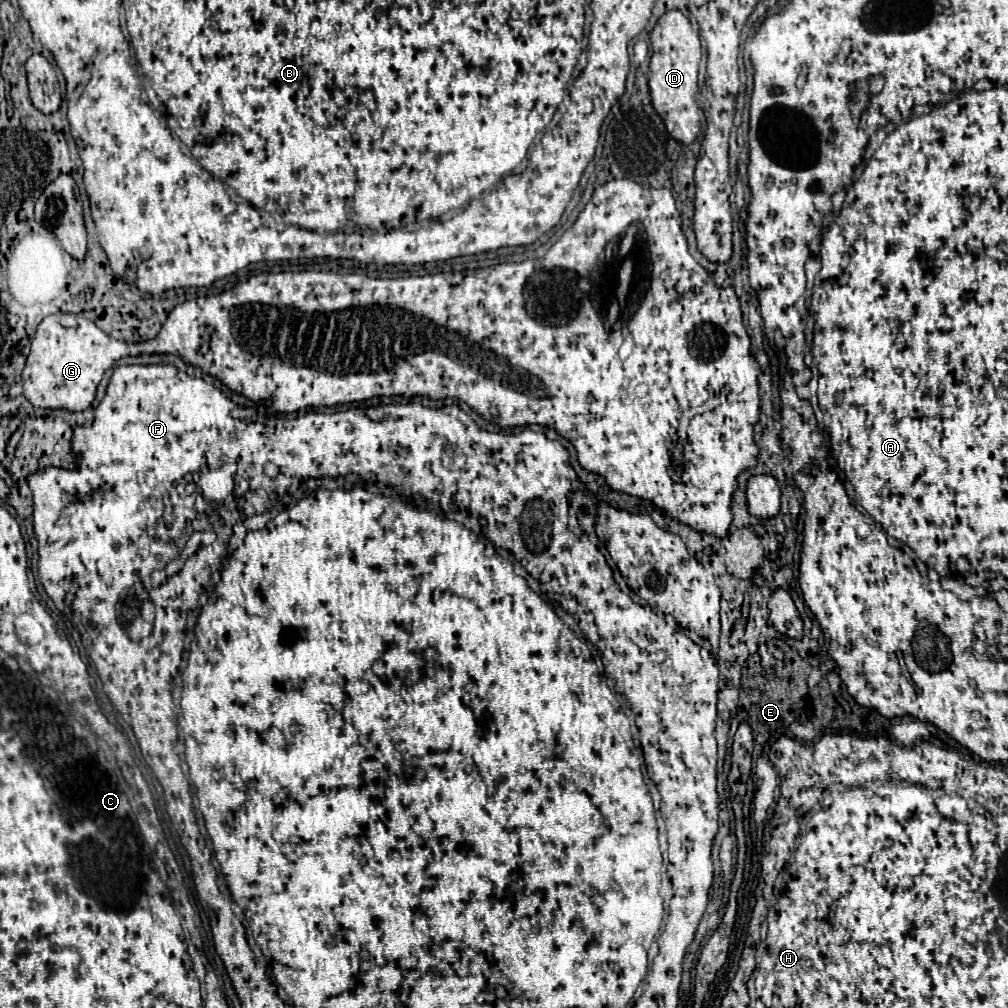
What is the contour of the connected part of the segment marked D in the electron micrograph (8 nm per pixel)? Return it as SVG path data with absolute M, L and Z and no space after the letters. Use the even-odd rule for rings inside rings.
M671 10L663 14L657 22L657 26L651 32L651 46L653 46L653 56L649 64L649 90L651 90L651 102L655 112L661 116L661 120L667 126L667 132L681 144L691 144L697 134L699 134L699 108L695 102L697 94L697 68L701 60L701 42L699 34L693 32L689 20L683 16L679 10Z

